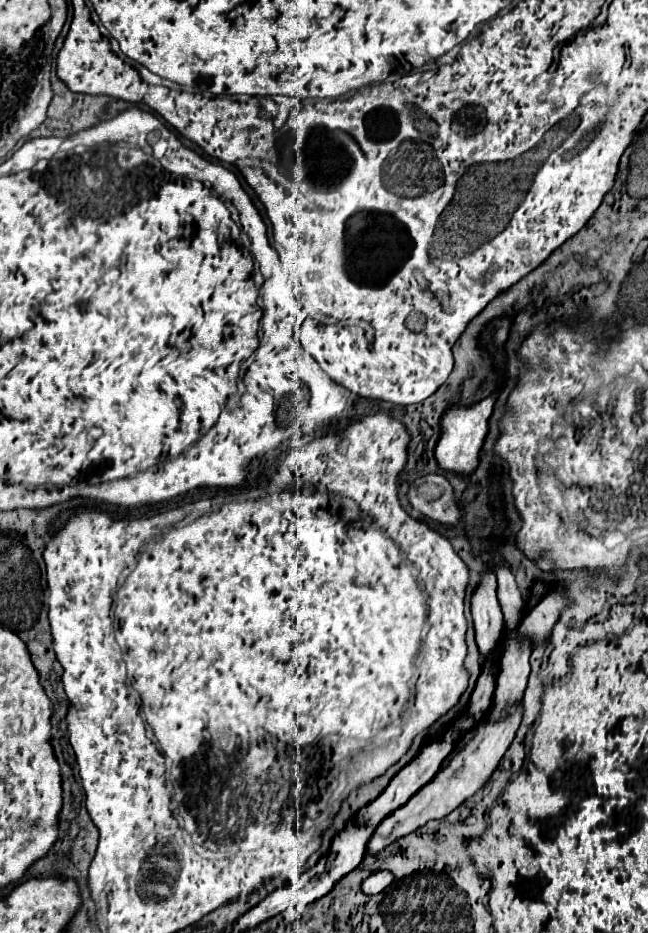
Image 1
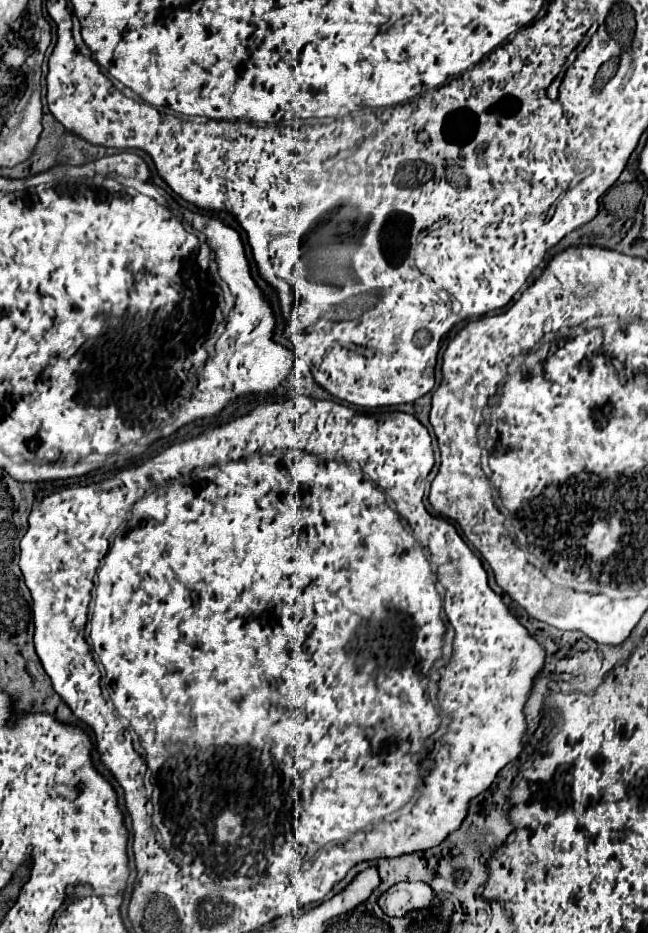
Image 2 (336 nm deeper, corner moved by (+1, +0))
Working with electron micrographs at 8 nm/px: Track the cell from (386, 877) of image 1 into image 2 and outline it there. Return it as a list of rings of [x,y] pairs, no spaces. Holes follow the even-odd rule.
[[[402,881],[392,885],[378,897],[378,905],[386,915],[404,915],[410,909],[434,907],[436,897],[432,889],[422,881]]]

